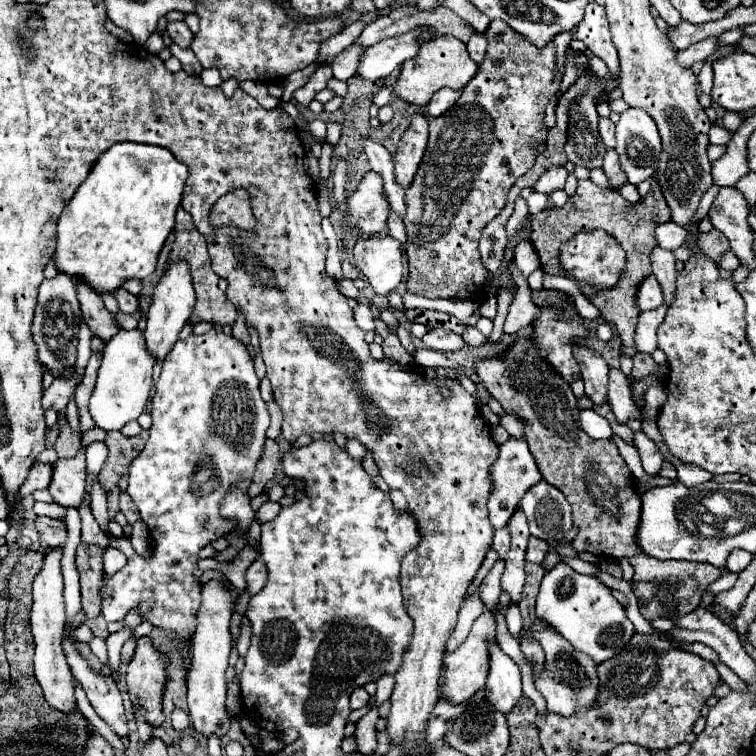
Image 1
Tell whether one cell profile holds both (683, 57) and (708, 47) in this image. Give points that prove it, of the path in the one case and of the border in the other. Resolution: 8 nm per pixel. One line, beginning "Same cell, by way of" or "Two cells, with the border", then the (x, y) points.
Same cell, by way of (695, 55)

